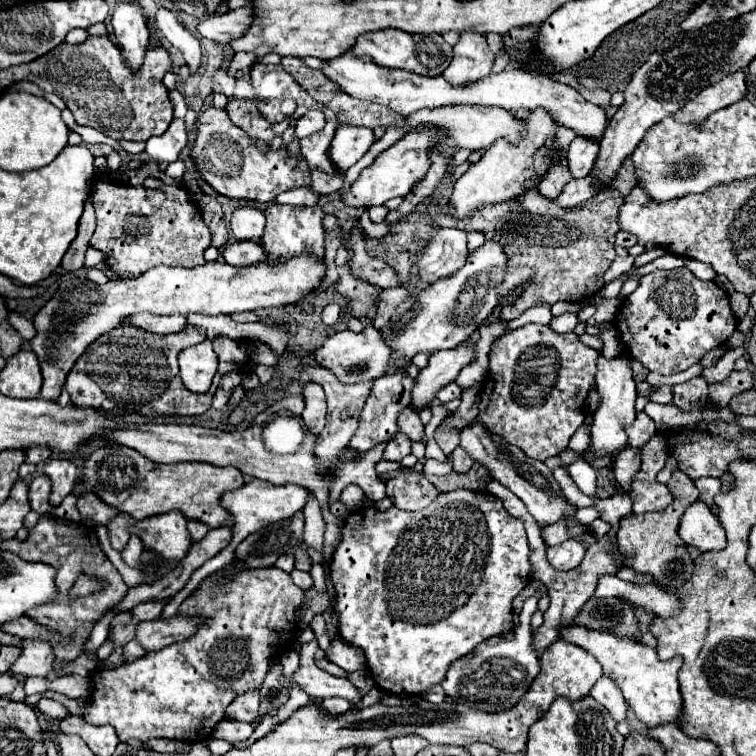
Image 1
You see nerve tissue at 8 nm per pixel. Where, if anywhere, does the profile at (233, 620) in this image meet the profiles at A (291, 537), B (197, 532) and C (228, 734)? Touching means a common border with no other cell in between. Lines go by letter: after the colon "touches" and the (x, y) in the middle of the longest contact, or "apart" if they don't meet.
A: touches (253, 568)
B: apart
C: touches (213, 727)

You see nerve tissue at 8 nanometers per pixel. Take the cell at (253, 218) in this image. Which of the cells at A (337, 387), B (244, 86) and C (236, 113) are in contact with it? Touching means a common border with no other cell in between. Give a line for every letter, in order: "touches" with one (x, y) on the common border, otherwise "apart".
A: apart
B: apart
C: apart

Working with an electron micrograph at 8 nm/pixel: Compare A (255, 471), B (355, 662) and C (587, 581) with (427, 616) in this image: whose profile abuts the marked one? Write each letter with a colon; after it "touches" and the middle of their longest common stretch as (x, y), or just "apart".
A: touches (339, 540)
B: touches (357, 647)
C: touches (517, 517)

